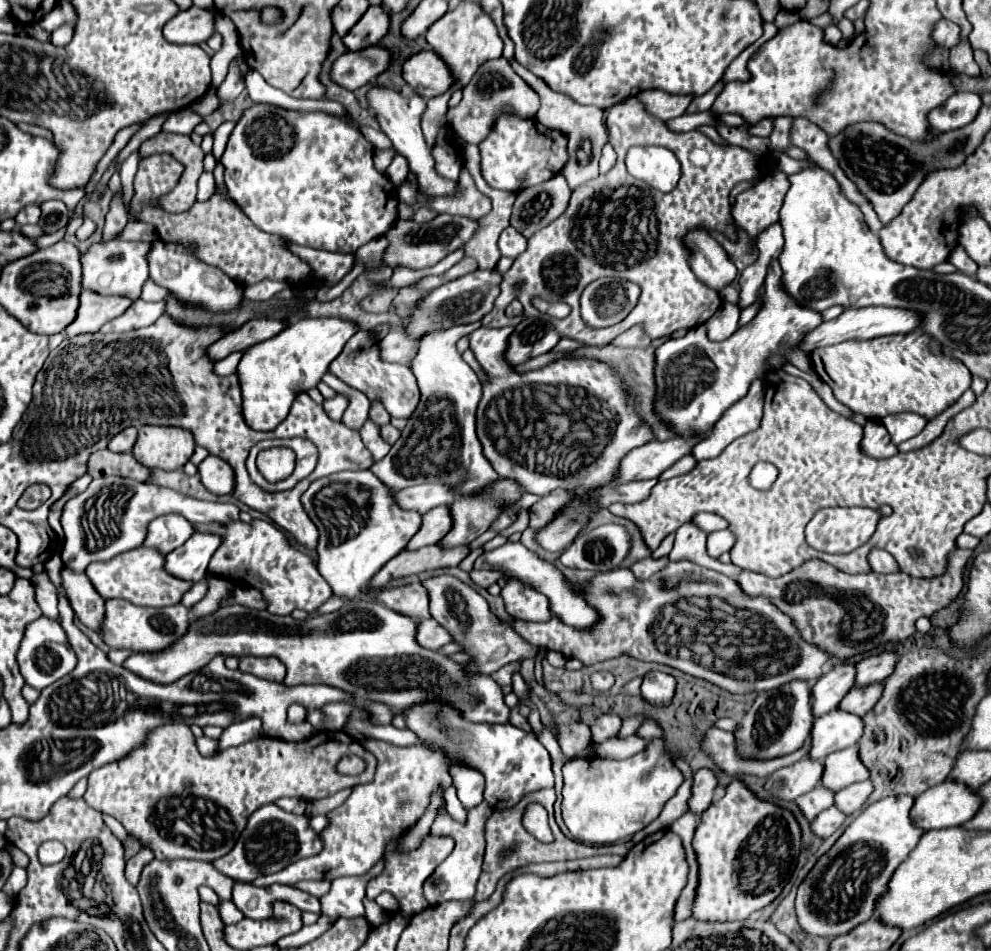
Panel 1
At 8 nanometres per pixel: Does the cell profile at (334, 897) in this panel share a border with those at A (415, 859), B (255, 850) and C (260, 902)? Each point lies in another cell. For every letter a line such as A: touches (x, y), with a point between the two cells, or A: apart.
A: touches (376, 876)
B: apart
C: touches (320, 905)

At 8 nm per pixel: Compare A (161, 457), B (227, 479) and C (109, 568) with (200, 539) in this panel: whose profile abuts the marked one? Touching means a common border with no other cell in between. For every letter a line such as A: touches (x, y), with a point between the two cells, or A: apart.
A: apart
B: apart
C: touches (173, 575)

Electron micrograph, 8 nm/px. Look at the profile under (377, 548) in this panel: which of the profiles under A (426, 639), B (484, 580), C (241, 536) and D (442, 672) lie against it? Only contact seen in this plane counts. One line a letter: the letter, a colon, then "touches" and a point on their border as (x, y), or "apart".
A: apart
B: apart
C: touches (324, 579)
D: touches (355, 597)

